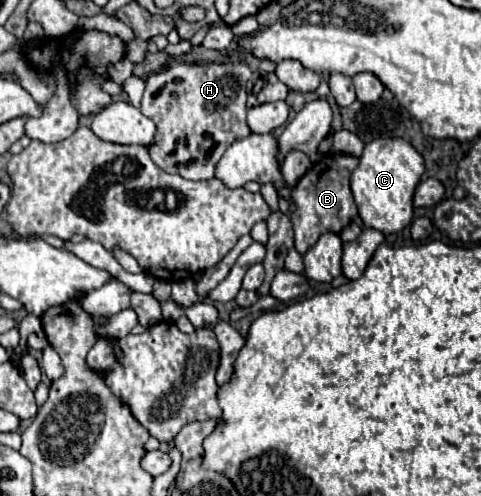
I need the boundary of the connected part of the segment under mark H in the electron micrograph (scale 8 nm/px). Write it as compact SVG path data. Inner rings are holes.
M210 63L210 65L170 65L162 73L152 73L146 81L140 111L158 127L150 149L152 161L166 173L178 173L184 179L208 181L214 179L216 165L224 151L236 141L248 137L252 131L246 125L246 83L250 67L244 63Z

